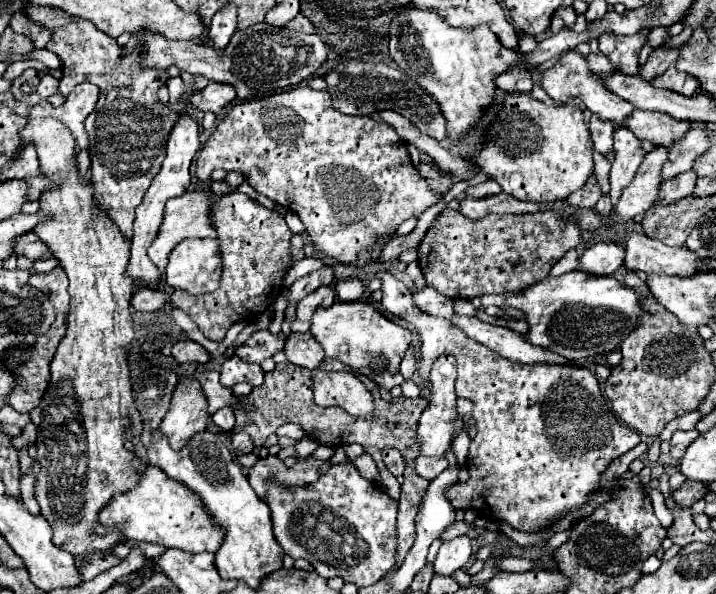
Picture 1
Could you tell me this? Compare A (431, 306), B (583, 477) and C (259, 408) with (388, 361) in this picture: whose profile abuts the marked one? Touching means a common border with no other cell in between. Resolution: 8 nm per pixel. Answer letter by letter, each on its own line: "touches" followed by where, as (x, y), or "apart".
A: apart
B: touches (386, 314)
C: touches (367, 377)

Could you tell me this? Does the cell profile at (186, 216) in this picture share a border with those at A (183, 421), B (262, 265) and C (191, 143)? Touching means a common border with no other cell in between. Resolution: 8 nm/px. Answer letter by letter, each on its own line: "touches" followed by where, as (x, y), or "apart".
A: apart
B: touches (210, 217)
C: touches (156, 232)

